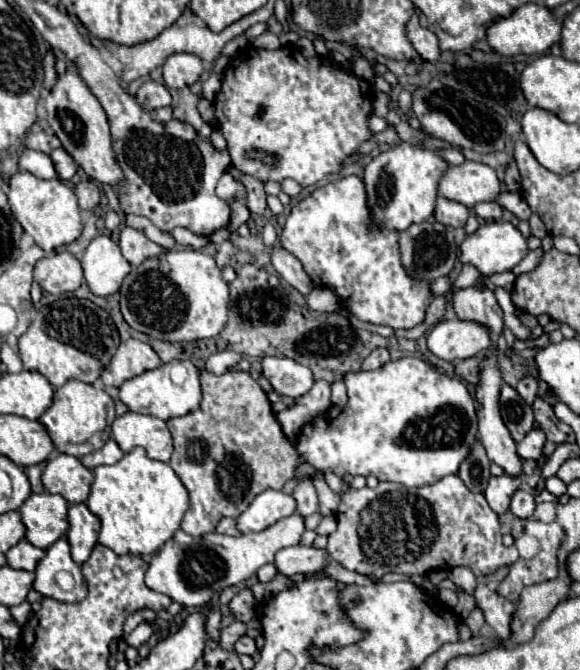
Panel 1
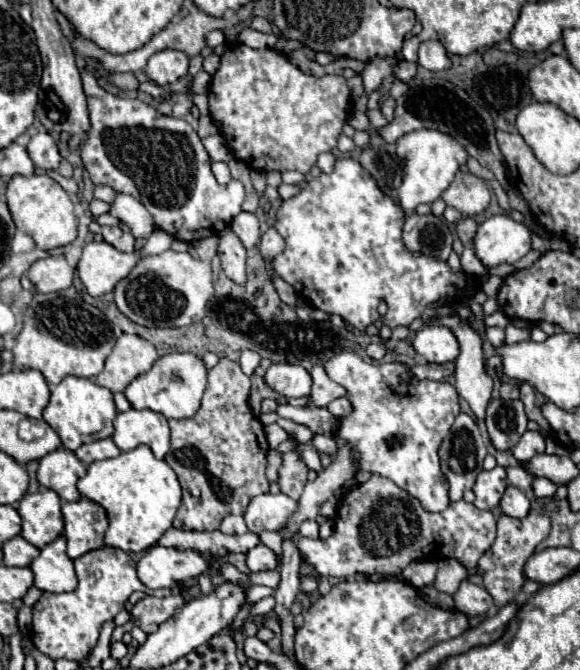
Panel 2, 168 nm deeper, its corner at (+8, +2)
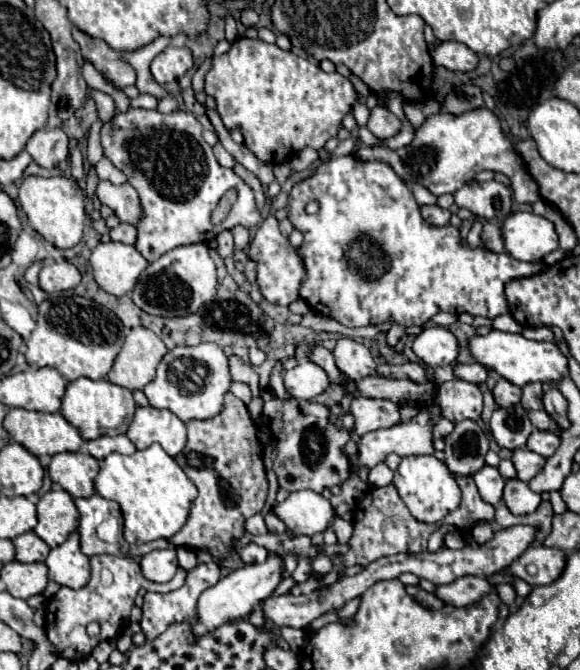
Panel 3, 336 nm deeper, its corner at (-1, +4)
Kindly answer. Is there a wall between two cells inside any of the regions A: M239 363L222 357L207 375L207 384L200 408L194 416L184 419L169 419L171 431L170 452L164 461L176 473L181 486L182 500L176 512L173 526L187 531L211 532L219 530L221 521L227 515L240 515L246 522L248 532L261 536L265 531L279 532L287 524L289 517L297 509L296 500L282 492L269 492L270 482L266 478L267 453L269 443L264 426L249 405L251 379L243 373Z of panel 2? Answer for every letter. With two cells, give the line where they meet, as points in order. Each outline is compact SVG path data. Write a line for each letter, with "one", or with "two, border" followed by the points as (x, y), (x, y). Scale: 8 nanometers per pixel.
A: two, border (268, 492), (256, 494), (247, 503), (240, 515)

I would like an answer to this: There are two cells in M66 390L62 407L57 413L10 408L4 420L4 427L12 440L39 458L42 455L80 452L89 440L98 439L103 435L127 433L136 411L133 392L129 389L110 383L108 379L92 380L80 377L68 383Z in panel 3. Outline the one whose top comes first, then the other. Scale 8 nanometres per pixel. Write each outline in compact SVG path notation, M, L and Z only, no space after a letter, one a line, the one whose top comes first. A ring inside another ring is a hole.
M80 377L68 383L66 390L60 413L71 425L77 427L85 442L103 435L127 433L136 411L133 392L129 389L110 383L108 379L92 380Z
M10 408L4 420L4 427L12 440L26 447L37 458L42 455L56 455L56 453L80 452L83 451L86 444L77 427L71 425L60 411L57 413L40 413L40 411Z

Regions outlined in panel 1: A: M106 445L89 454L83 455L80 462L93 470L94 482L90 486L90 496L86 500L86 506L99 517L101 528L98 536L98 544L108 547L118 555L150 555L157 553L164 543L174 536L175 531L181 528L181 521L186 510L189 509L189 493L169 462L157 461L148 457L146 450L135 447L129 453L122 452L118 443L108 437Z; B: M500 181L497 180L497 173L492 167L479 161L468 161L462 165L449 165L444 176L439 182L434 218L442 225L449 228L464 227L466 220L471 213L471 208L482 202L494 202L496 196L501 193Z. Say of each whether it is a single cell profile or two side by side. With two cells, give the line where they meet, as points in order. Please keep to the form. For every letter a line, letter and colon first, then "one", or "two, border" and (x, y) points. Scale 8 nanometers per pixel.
A: two, border (125, 453), (116, 462), (112, 464), (99, 464), (93, 470)
B: two, border (439, 196), (461, 202), (470, 209)

